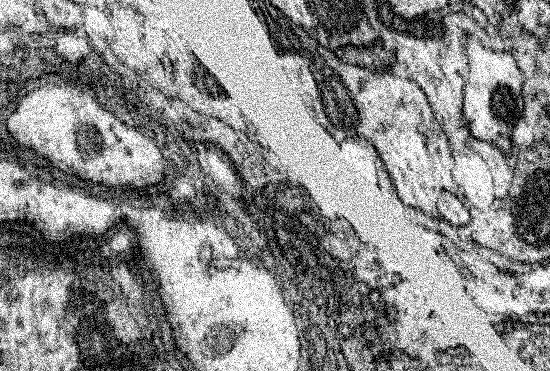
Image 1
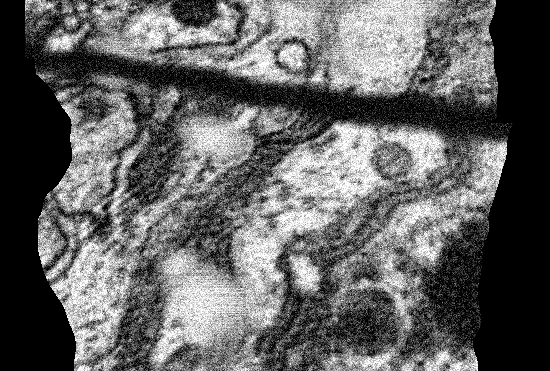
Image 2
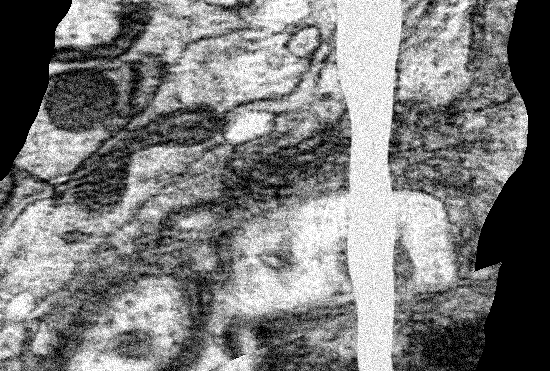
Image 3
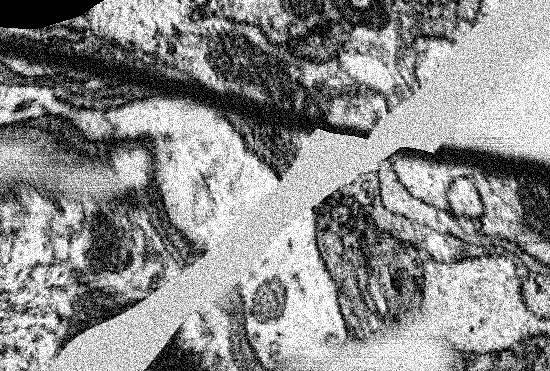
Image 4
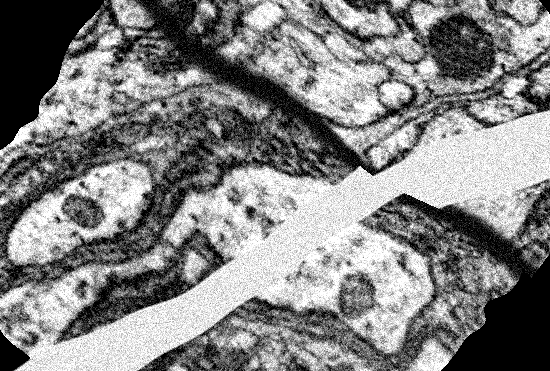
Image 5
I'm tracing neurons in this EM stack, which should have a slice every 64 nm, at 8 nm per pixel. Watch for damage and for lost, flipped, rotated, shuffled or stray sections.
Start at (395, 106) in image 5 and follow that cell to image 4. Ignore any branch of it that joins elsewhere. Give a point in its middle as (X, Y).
(465, 198)

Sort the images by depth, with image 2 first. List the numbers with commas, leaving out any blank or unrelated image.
2, 4, 5, 3, 1

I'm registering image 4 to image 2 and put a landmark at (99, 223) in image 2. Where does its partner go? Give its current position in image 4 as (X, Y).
(201, 8)

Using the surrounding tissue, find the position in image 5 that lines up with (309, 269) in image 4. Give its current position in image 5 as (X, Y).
(380, 243)

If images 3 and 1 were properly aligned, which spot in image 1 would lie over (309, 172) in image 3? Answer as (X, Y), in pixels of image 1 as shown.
(298, 266)

